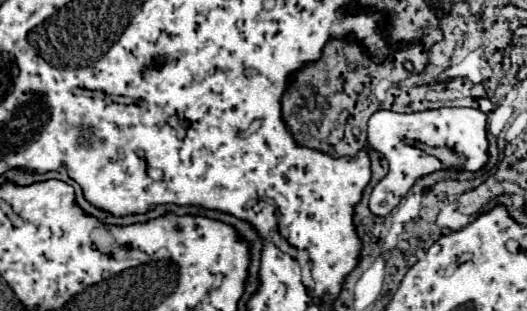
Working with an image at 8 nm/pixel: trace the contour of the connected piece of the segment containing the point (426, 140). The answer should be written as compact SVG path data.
M428 109L416 113L394 113L394 111L376 111L367 128L367 147L382 153L388 163L388 175L374 187L370 195L370 211L374 215L388 215L416 183L416 179L444 169L444 163L436 155L426 153L426 149L448 147L466 157L462 169L478 171L488 161L488 139L486 139L486 115L478 109Z

